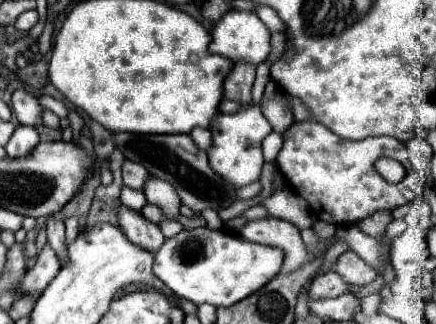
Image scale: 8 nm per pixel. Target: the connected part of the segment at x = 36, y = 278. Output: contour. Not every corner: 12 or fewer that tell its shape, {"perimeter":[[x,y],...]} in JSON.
{"perimeter":[[44,247],[22,279],[26,297],[40,297],[58,275],[56,253]]}

